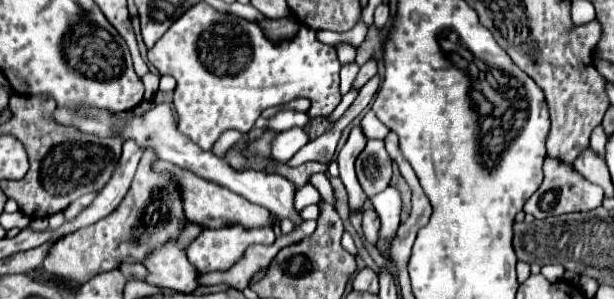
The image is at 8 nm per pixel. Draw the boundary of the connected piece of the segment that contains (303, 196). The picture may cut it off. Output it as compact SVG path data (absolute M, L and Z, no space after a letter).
M302 186L298 192L296 192L296 198L294 198L294 206L296 210L302 210L304 204L318 204L322 200L320 192L314 188L314 186Z

